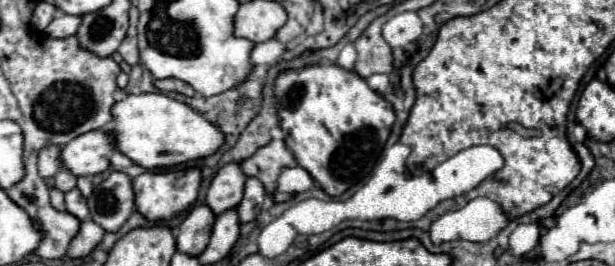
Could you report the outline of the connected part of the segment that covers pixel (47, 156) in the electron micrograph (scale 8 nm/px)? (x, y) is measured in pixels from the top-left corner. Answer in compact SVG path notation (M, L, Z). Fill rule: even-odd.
M50 144L38 152L38 172L42 178L50 178L60 170L58 152L60 152L60 146L56 144Z

